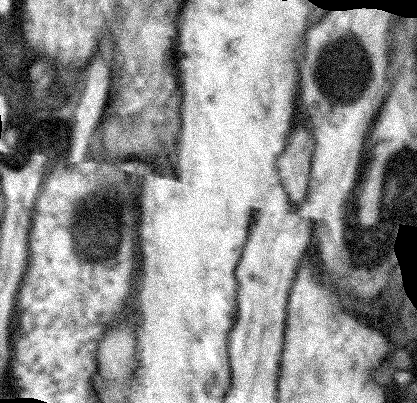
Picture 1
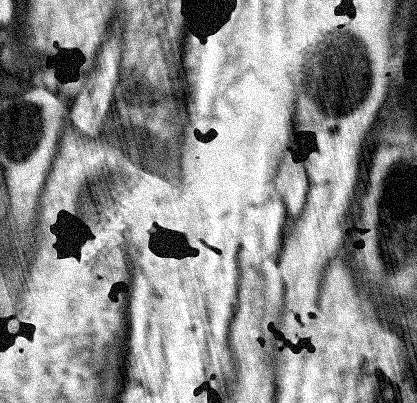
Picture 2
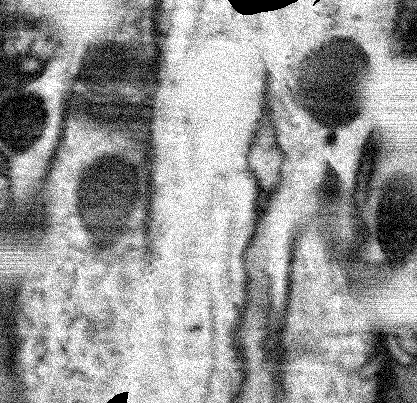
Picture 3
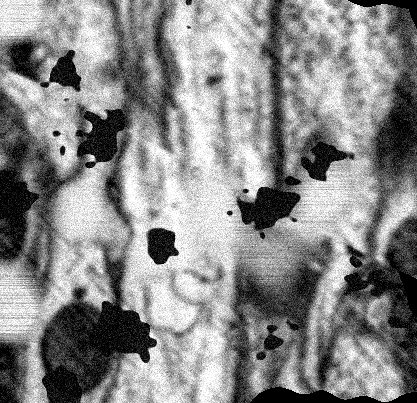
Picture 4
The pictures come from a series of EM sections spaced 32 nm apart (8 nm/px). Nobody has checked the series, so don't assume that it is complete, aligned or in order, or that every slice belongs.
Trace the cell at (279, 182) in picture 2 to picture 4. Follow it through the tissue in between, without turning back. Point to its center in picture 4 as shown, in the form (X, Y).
(115, 232)

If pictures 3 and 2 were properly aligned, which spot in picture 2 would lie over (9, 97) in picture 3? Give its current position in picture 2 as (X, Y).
(7, 105)

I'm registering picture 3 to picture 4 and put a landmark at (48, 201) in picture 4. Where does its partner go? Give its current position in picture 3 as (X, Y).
(329, 198)

